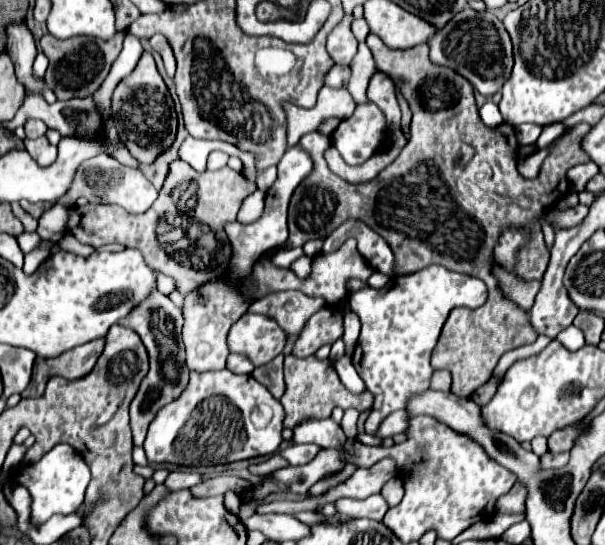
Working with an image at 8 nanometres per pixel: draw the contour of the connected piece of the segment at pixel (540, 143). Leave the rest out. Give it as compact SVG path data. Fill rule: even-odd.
M554 123L545 126L536 142L538 149L544 149L548 147L555 138L558 138L564 132L565 126L561 123Z

